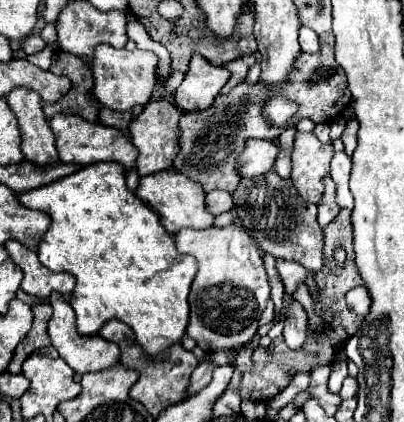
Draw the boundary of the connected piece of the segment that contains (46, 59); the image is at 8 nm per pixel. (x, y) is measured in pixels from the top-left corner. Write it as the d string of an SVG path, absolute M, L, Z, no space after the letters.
M58 42L47 45L46 48L41 51L41 53L35 53L35 55L27 55L27 61L29 63L33 63L33 65L37 65L37 67L41 67L41 69L49 69L49 65L51 65L51 57L52 54L59 48Z

